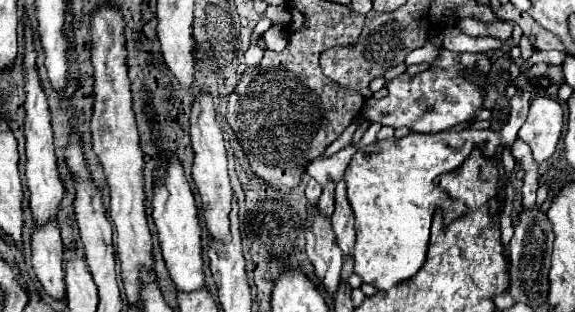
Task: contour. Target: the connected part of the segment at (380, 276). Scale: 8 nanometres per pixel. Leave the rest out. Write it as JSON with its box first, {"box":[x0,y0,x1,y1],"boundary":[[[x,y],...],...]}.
{"box":[346,90,530,291],"boundary":[[[517,90],[514,97],[514,109],[510,111],[510,119],[504,125],[500,133],[496,131],[478,131],[478,129],[462,129],[459,131],[442,131],[434,135],[424,135],[424,133],[410,133],[408,137],[402,139],[384,139],[384,141],[374,141],[372,145],[358,149],[356,155],[352,157],[348,169],[346,169],[346,185],[348,185],[348,201],[352,205],[354,217],[356,217],[356,247],[354,247],[354,273],[362,277],[364,283],[374,285],[380,291],[392,289],[394,285],[410,279],[418,269],[422,267],[422,257],[426,255],[428,249],[428,235],[430,235],[430,223],[436,213],[436,209],[441,208],[445,216],[445,224],[448,225],[454,219],[466,212],[465,204],[456,199],[450,199],[438,185],[434,185],[434,179],[440,173],[450,173],[458,169],[466,157],[470,157],[472,149],[480,149],[484,157],[492,157],[498,147],[512,147],[518,129],[524,125],[526,115],[530,107],[530,93],[524,90]]]}

